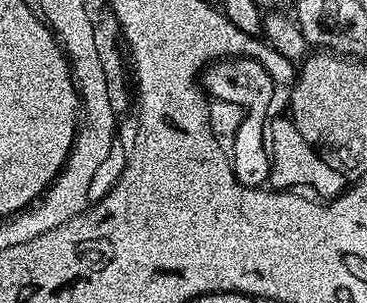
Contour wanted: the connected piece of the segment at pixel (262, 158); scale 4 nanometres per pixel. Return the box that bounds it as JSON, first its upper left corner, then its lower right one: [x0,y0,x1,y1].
[207,58,277,183]

